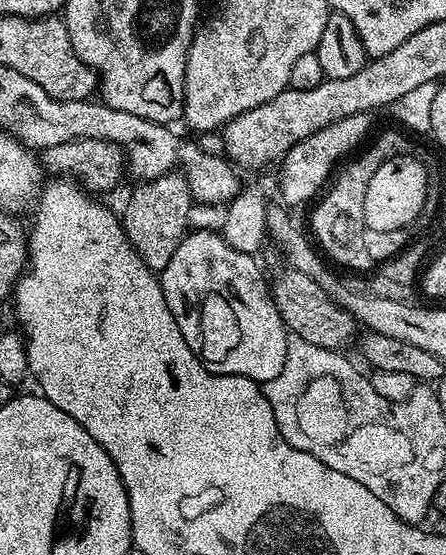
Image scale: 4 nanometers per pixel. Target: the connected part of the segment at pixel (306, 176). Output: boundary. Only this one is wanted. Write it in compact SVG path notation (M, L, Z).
M371 114L345 116L345 120L337 120L337 124L329 124L329 128L313 132L313 136L301 140L301 144L294 146L281 160L283 171L279 174L279 190L283 193L282 201L288 207L296 208L295 206L301 205L302 202L309 201L315 193L318 195L328 185L333 171L340 165L339 158L346 159L364 145L363 137L367 133L368 135L372 133L371 120L373 120Z

